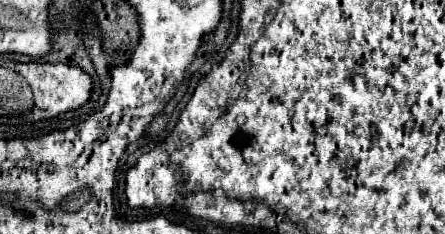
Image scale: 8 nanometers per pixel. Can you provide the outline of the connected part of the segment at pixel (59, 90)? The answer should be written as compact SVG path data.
M18 63L18 73L28 81L28 87L32 87L32 117L34 119L50 119L60 113L72 111L84 105L90 97L92 81L80 67L60 65L60 63Z

